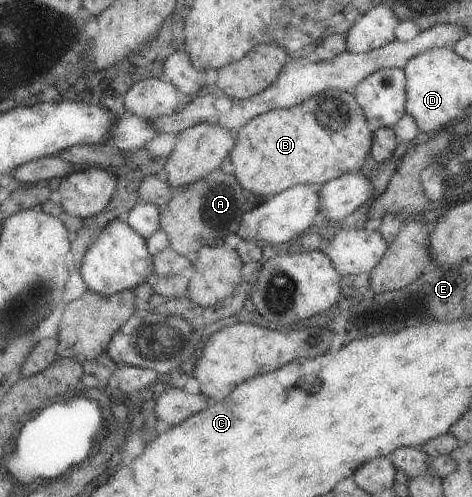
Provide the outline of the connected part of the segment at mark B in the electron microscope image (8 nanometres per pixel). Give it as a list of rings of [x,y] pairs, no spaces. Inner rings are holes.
[[[328,90],[312,95],[289,109],[270,109],[234,131],[234,147],[228,153],[232,174],[240,187],[254,195],[272,197],[297,184],[324,183],[343,174],[357,173],[369,156],[373,133],[350,92]]]

